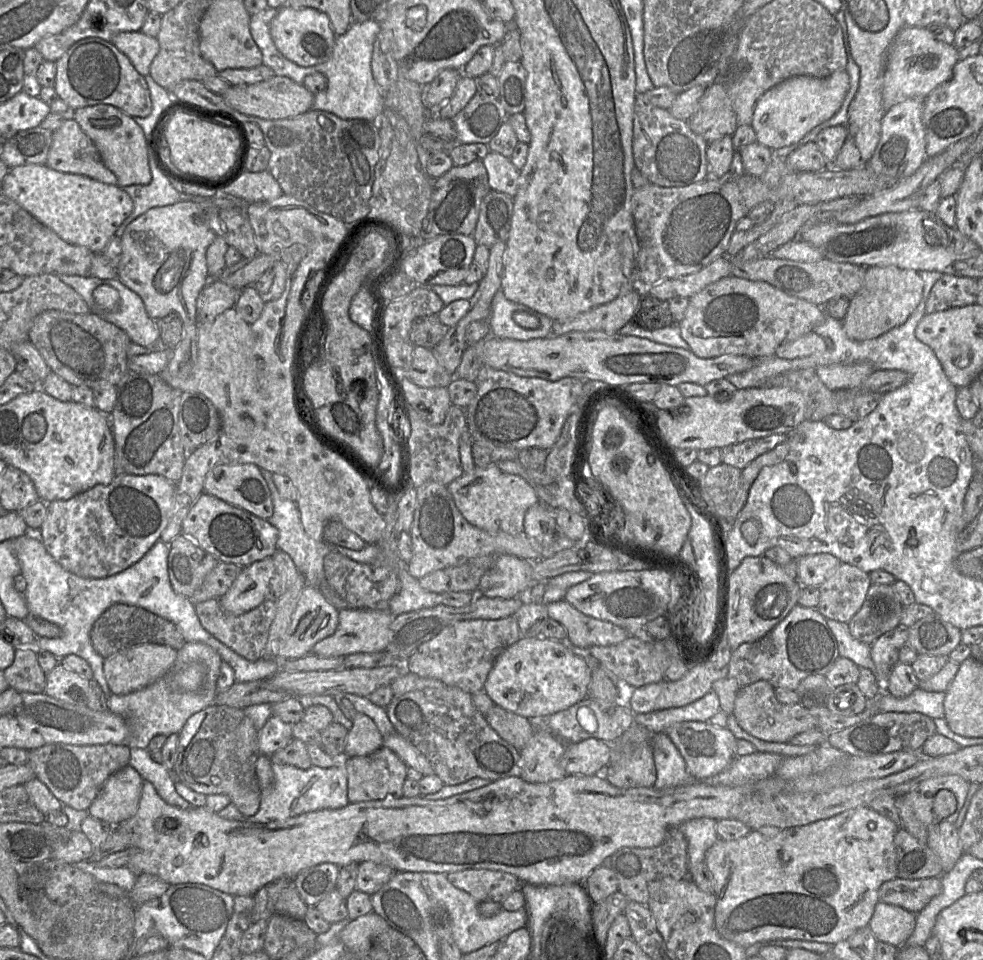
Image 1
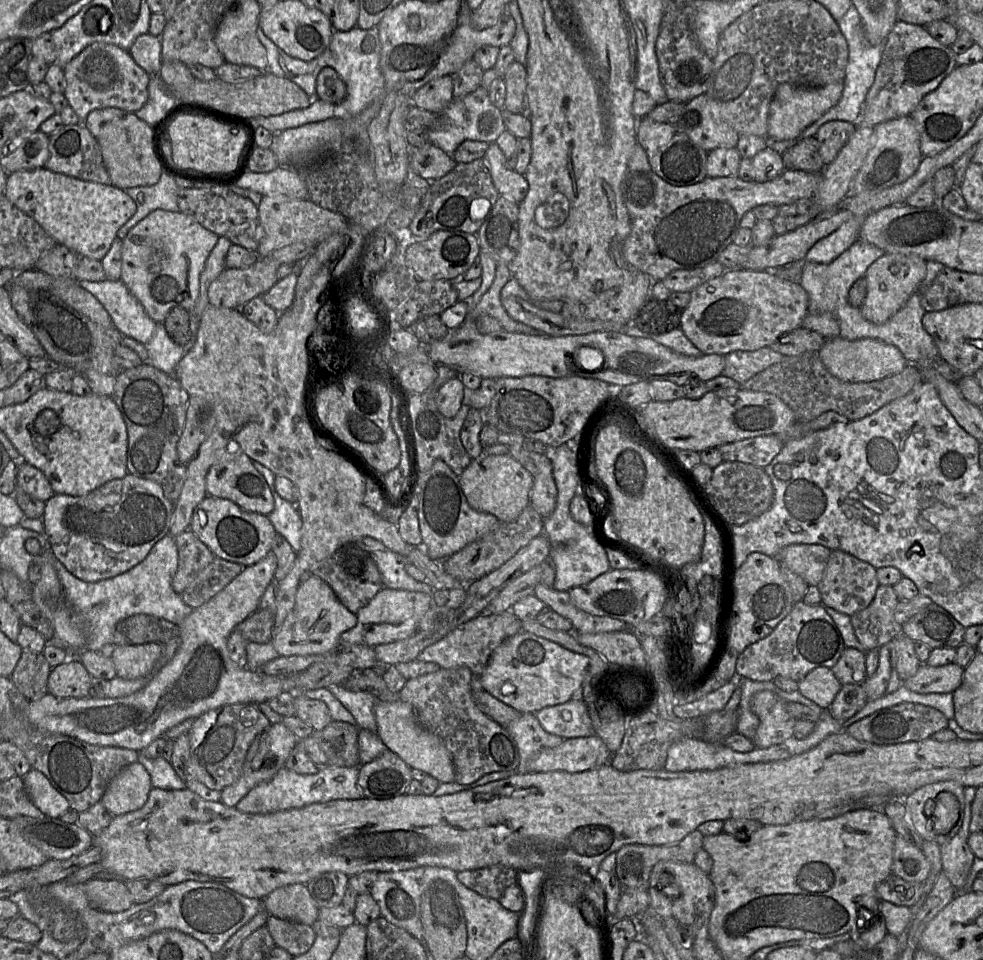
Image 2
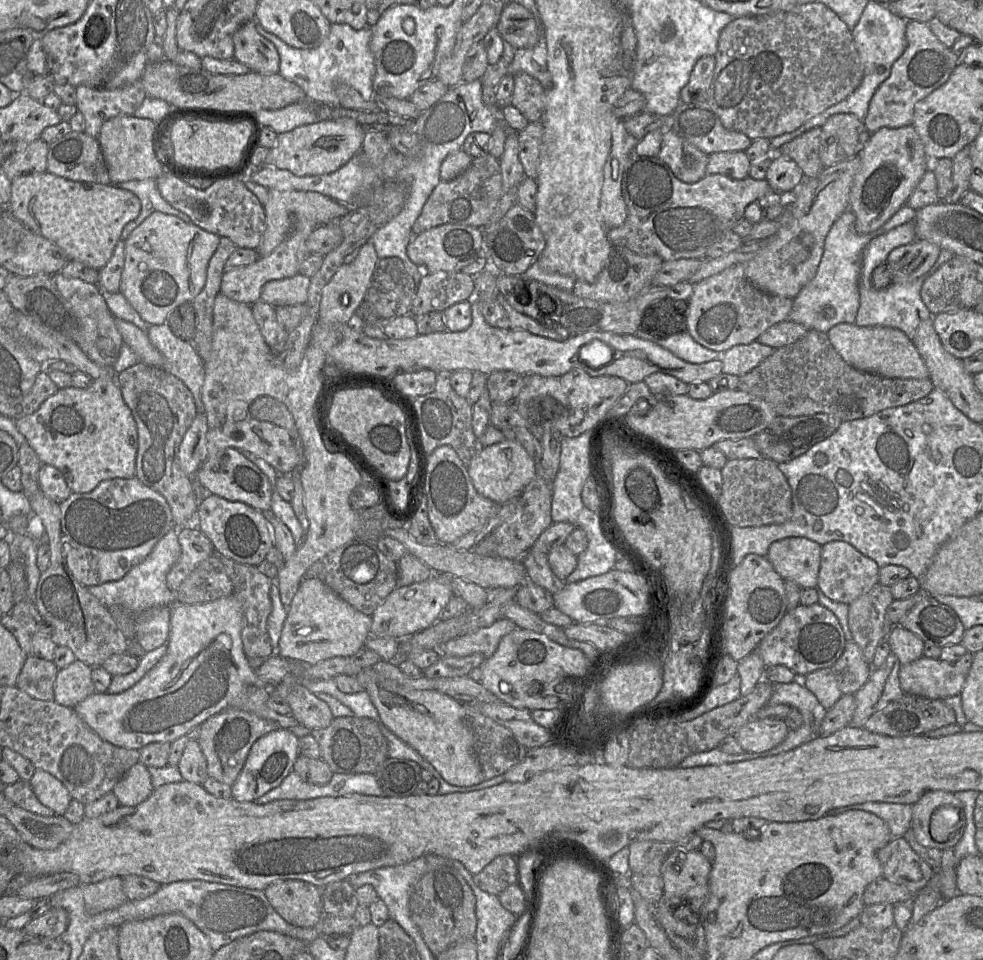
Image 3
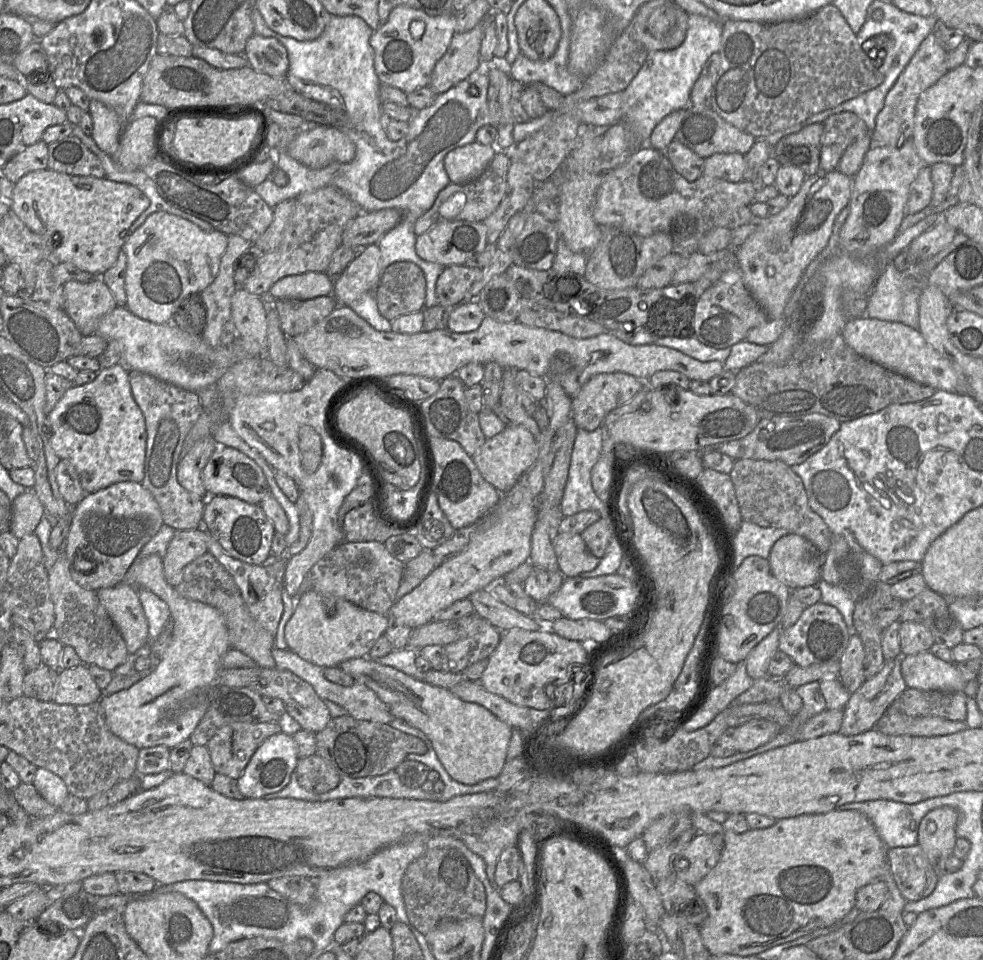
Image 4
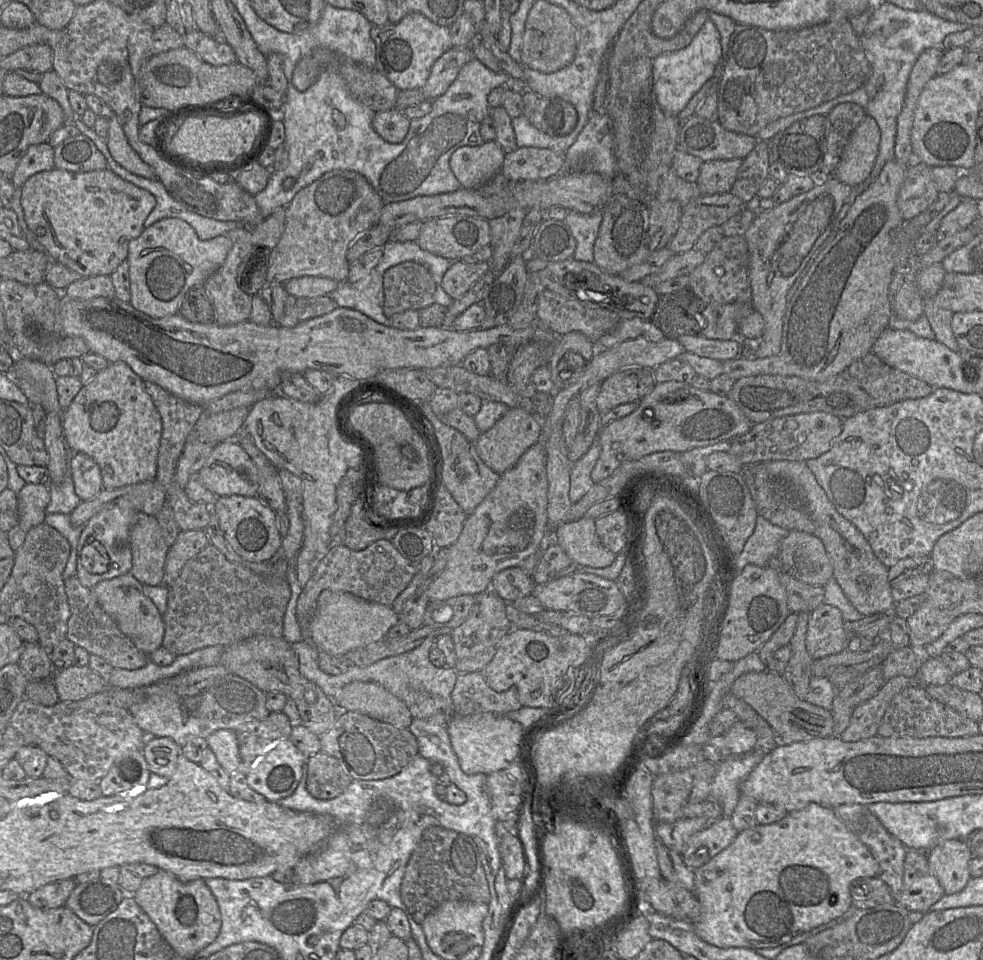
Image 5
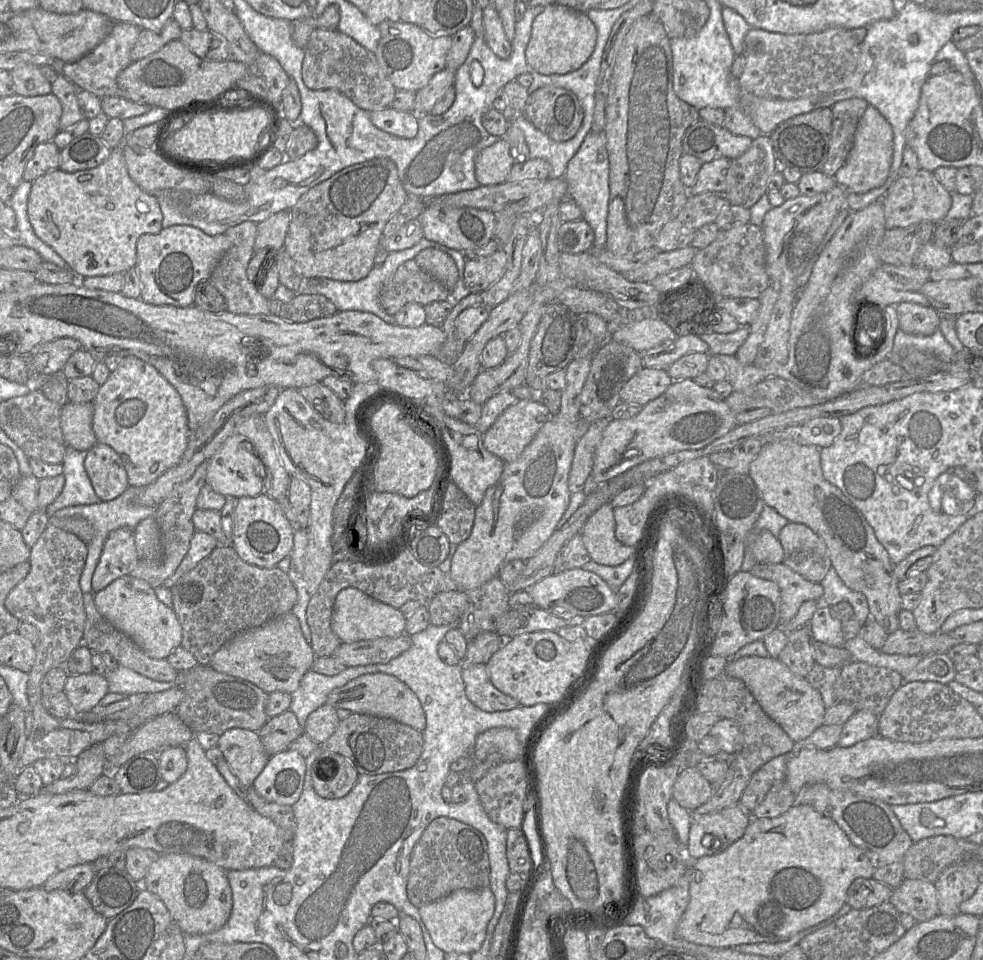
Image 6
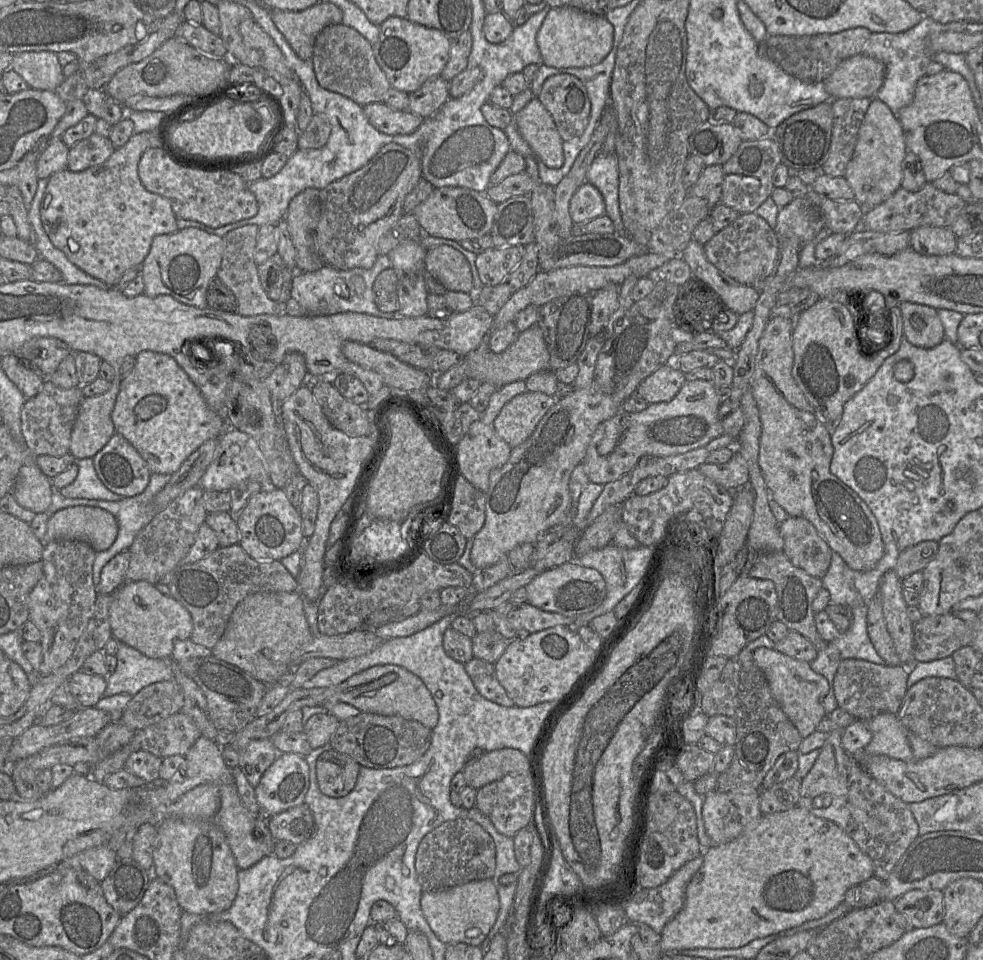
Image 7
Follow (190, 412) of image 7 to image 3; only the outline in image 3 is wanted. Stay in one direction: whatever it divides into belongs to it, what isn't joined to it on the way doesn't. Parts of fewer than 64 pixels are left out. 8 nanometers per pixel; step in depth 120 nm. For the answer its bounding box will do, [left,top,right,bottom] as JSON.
[15,374,137,493]

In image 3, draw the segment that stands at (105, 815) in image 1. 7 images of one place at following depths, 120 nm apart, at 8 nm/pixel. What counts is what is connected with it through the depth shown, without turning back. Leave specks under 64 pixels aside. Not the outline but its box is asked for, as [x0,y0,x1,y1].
[112,762,153,806]

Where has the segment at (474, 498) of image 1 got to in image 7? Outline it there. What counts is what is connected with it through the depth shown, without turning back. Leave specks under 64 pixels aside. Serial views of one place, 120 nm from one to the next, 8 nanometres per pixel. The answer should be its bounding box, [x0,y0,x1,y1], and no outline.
[492,390,555,449]

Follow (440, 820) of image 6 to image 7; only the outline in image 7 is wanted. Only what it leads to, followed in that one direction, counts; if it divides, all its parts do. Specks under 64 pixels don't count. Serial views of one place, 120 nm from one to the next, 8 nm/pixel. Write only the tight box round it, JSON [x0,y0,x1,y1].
[415,819,496,893]

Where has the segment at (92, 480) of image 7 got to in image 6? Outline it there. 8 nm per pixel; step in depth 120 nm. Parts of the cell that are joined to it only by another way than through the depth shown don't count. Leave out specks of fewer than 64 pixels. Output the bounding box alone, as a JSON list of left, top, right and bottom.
[45,447,101,516]

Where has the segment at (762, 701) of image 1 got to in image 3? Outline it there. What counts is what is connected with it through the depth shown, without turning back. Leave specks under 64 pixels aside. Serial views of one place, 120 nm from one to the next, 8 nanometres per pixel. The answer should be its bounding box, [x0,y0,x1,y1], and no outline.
[733,718,788,753]

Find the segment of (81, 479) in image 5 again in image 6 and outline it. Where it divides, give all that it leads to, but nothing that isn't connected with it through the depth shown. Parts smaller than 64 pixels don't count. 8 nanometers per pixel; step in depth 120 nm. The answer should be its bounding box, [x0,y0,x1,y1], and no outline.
[84,443,129,501]

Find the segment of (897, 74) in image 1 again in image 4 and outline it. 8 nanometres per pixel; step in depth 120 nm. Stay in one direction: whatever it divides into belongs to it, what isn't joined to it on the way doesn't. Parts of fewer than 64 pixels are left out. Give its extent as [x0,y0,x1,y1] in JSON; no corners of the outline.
[870,33,948,147]

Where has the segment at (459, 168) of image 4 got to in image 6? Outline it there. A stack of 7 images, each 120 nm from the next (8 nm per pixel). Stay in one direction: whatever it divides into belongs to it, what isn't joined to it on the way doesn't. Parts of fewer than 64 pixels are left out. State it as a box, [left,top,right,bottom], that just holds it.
[475,138,514,186]

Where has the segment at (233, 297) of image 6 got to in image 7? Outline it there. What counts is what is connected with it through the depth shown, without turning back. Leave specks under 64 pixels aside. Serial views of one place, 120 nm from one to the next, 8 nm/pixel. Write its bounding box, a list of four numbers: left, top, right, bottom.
[216,225,284,316]

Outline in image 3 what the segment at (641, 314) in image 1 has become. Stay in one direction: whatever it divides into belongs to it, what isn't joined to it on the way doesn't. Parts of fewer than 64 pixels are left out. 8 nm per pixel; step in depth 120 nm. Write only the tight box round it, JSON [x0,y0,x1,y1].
[639,298,689,338]

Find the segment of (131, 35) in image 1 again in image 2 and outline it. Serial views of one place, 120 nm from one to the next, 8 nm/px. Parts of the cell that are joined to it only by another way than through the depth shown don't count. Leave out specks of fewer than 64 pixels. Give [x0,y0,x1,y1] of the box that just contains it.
[128,33,162,75]

